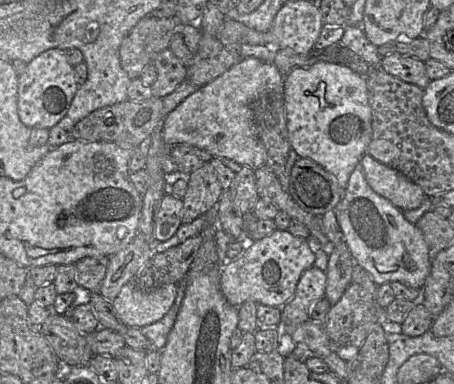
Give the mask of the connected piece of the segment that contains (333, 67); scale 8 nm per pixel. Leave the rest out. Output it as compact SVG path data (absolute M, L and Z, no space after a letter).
M318 62L286 74L283 96L291 148L299 157L309 158L333 174L345 189L372 136L366 77L341 63Z

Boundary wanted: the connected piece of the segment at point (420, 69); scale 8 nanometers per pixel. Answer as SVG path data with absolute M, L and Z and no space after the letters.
M398 53L387 55L381 59L381 68L390 75L423 89L431 81L427 75L425 62L411 56Z

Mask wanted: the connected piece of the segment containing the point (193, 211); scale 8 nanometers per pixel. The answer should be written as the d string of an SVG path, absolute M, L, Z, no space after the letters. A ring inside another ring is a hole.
M210 162L192 172L187 180L188 187L182 211L182 223L185 224L211 213L222 193L217 173Z

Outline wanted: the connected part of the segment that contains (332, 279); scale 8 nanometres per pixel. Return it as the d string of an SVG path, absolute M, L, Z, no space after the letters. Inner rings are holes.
M347 243L333 245L329 254L328 268L326 271L325 298L330 305L336 304L351 283L354 259Z

